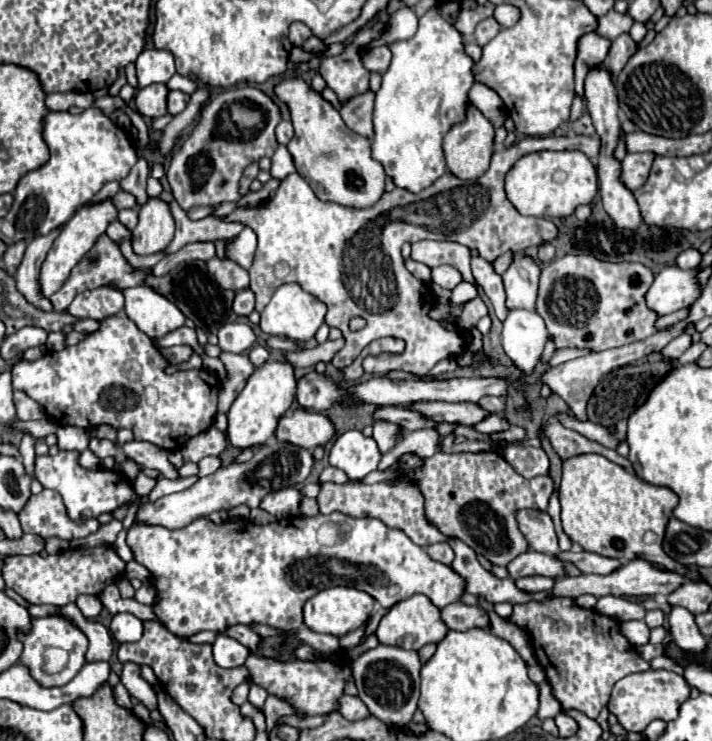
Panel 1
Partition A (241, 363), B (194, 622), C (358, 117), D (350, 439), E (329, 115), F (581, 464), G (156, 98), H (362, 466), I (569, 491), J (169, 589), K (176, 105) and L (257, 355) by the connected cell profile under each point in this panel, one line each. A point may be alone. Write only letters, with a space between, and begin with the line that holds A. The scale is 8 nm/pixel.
A
B J
C
D H
E
F I
G
K
L

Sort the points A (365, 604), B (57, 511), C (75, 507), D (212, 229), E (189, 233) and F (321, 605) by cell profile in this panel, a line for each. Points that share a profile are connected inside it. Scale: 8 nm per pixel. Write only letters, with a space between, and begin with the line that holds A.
A F
B
C
D E

